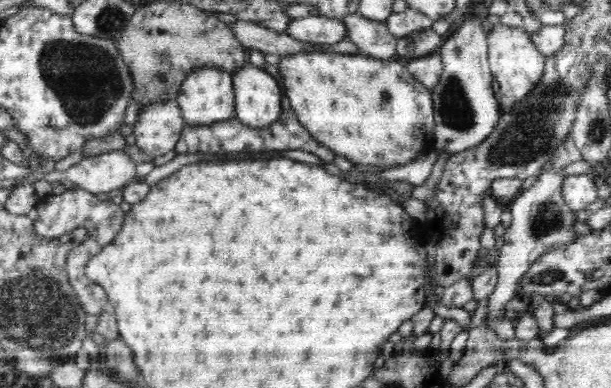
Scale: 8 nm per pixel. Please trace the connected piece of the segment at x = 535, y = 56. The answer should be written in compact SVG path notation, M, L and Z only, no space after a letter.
M494 26L487 35L487 52L493 78L498 81L501 111L508 112L516 102L529 94L531 87L541 80L546 56L530 40L530 35L522 27Z

